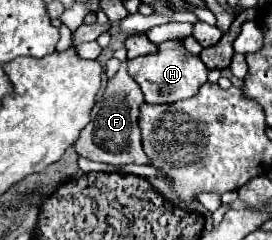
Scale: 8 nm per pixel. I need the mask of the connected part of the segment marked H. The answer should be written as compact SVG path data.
M171 40L171 42L163 42L159 44L159 52L157 54L149 54L149 56L139 56L127 62L127 72L129 76L139 84L145 102L151 104L163 104L163 102L177 102L183 98L191 98L197 94L197 90L207 82L207 66L201 62L199 56L189 54L179 40Z

